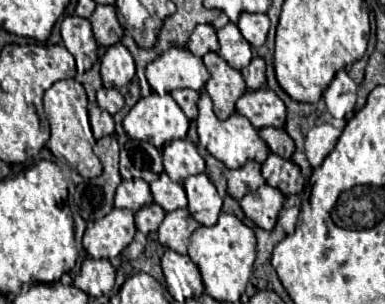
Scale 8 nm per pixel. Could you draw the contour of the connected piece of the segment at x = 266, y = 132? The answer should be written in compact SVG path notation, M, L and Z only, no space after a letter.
M263 127L259 129L261 139L269 145L269 149L273 153L277 153L283 159L291 159L291 155L295 153L295 143L293 139L287 135L285 129L275 129L275 127Z

